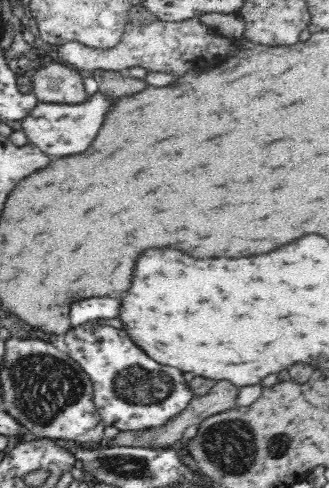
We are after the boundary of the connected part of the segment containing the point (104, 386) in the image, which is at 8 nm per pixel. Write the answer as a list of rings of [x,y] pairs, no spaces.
[[[84,324],[65,334],[70,357],[84,369],[93,384],[93,401],[105,426],[138,431],[164,426],[190,404],[194,397],[184,374],[148,358],[132,340],[112,326]]]

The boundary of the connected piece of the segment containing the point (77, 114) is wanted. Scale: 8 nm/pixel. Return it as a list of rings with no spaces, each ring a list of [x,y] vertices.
[[[98,90],[94,95],[88,96],[86,102],[80,104],[39,103],[32,113],[20,120],[20,124],[30,144],[36,145],[42,152],[60,158],[72,156],[88,150],[100,126],[104,124],[104,116],[112,104],[114,100]]]

